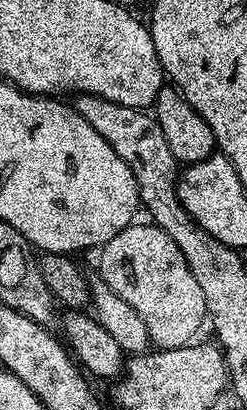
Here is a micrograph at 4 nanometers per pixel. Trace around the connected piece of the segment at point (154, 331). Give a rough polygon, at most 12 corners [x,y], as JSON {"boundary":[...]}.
{"boundary":[[159,227],[102,244],[97,274],[140,313],[151,344],[195,342],[204,289]]}

